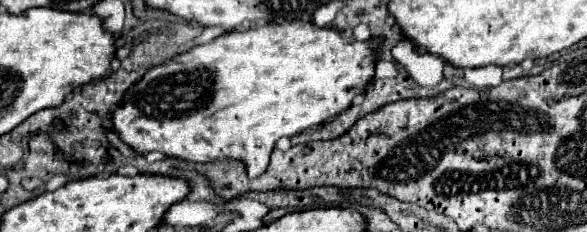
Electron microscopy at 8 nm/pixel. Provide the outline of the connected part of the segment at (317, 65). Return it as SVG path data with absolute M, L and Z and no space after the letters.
M302 20L269 22L266 26L258 26L258 28L250 28L242 30L242 32L232 30L232 32L226 32L208 44L192 48L188 54L176 56L160 66L150 68L146 72L146 76L132 86L132 92L130 90L126 92L122 106L112 114L112 122L120 134L120 140L124 144L128 144L132 150L136 150L138 154L158 150L166 156L174 156L174 158L182 158L182 160L190 160L190 162L212 162L212 160L220 160L220 158L236 158L236 160L242 160L246 164L248 176L256 178L266 170L266 166L270 162L270 154L280 138L284 138L284 136L292 138L296 134L302 134L304 130L308 130L314 124L328 122L330 118L338 116L342 110L348 110L352 106L352 100L358 94L364 94L368 90L368 86L374 80L374 68L378 62L378 46L380 44L382 44L380 38L370 38L366 42L358 42L354 36L344 38L342 32L336 28L320 28L314 22L302 22Z

